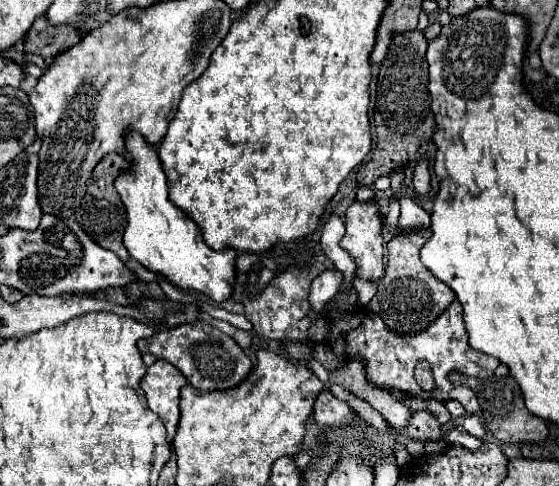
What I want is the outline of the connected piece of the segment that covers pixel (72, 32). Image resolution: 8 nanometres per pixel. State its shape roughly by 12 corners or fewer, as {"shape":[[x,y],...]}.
{"shape":[[37,18],[25,52],[51,60],[81,40],[75,26],[51,26]]}

